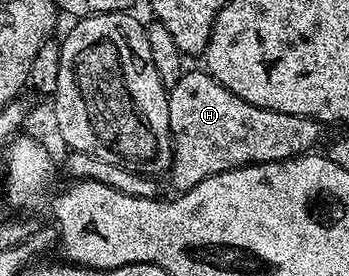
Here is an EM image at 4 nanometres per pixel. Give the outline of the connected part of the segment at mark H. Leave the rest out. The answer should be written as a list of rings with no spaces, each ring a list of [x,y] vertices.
[[[201,68],[186,69],[168,91],[173,165],[167,171],[167,179],[177,192],[195,188],[211,176],[238,170],[240,166],[284,162],[286,158],[308,154],[321,138],[323,126],[316,118],[259,108],[223,88]]]

